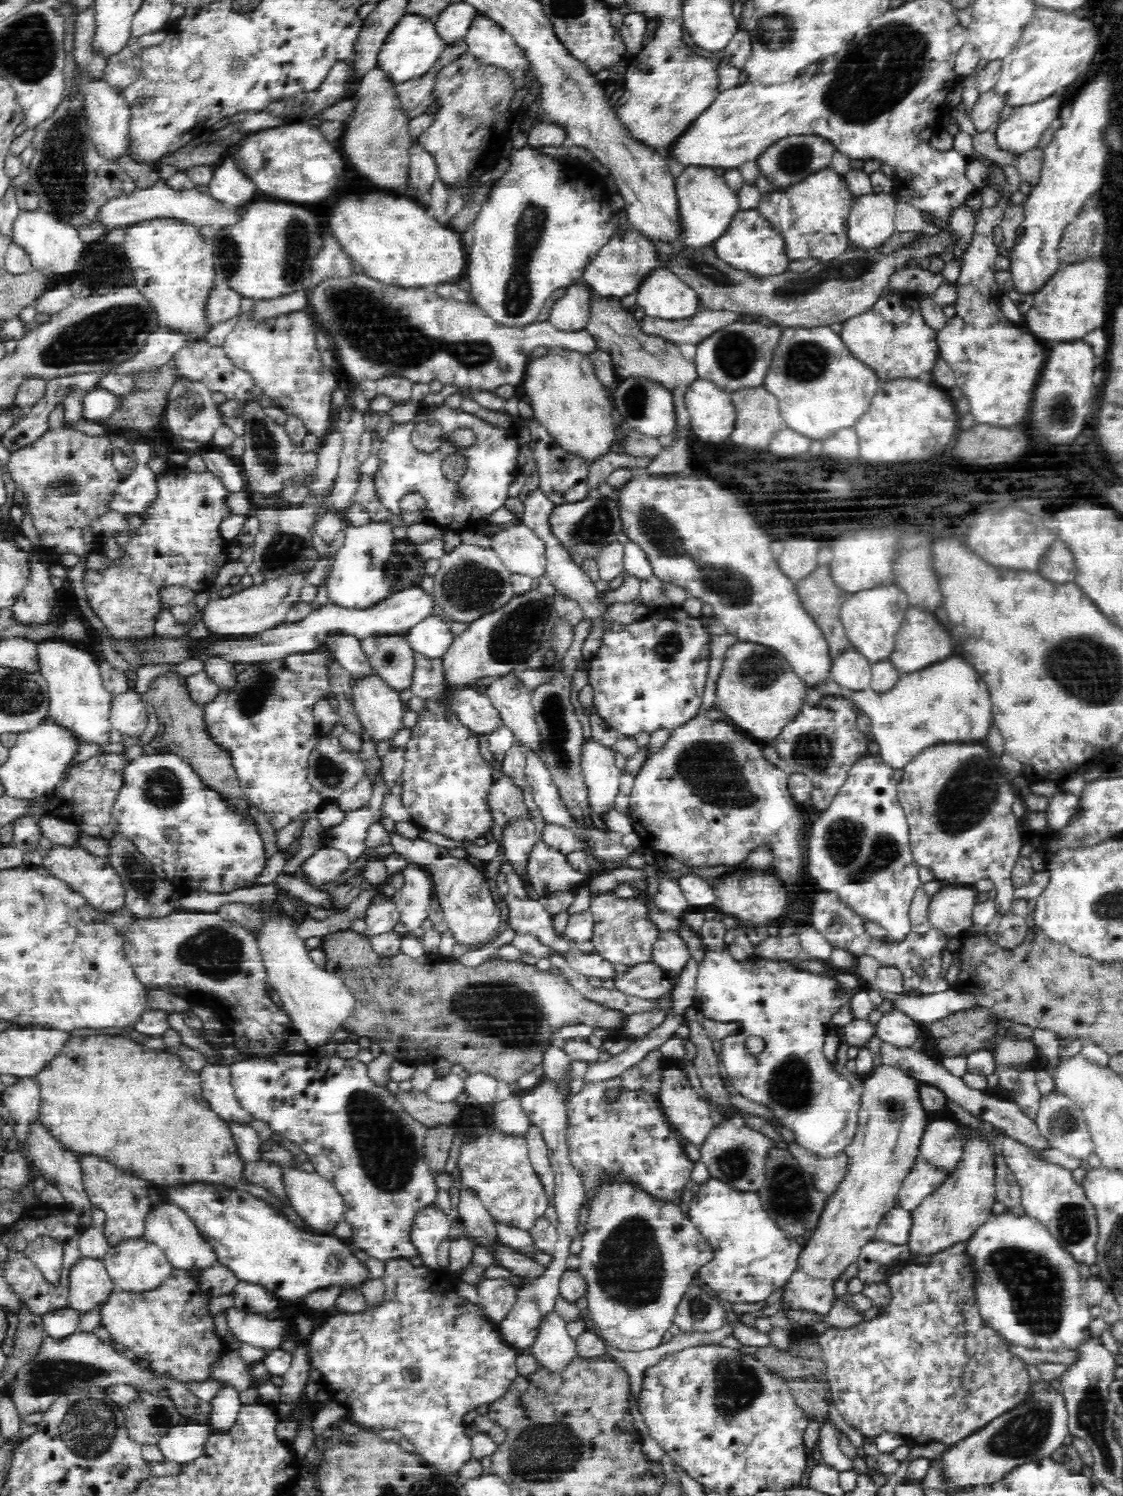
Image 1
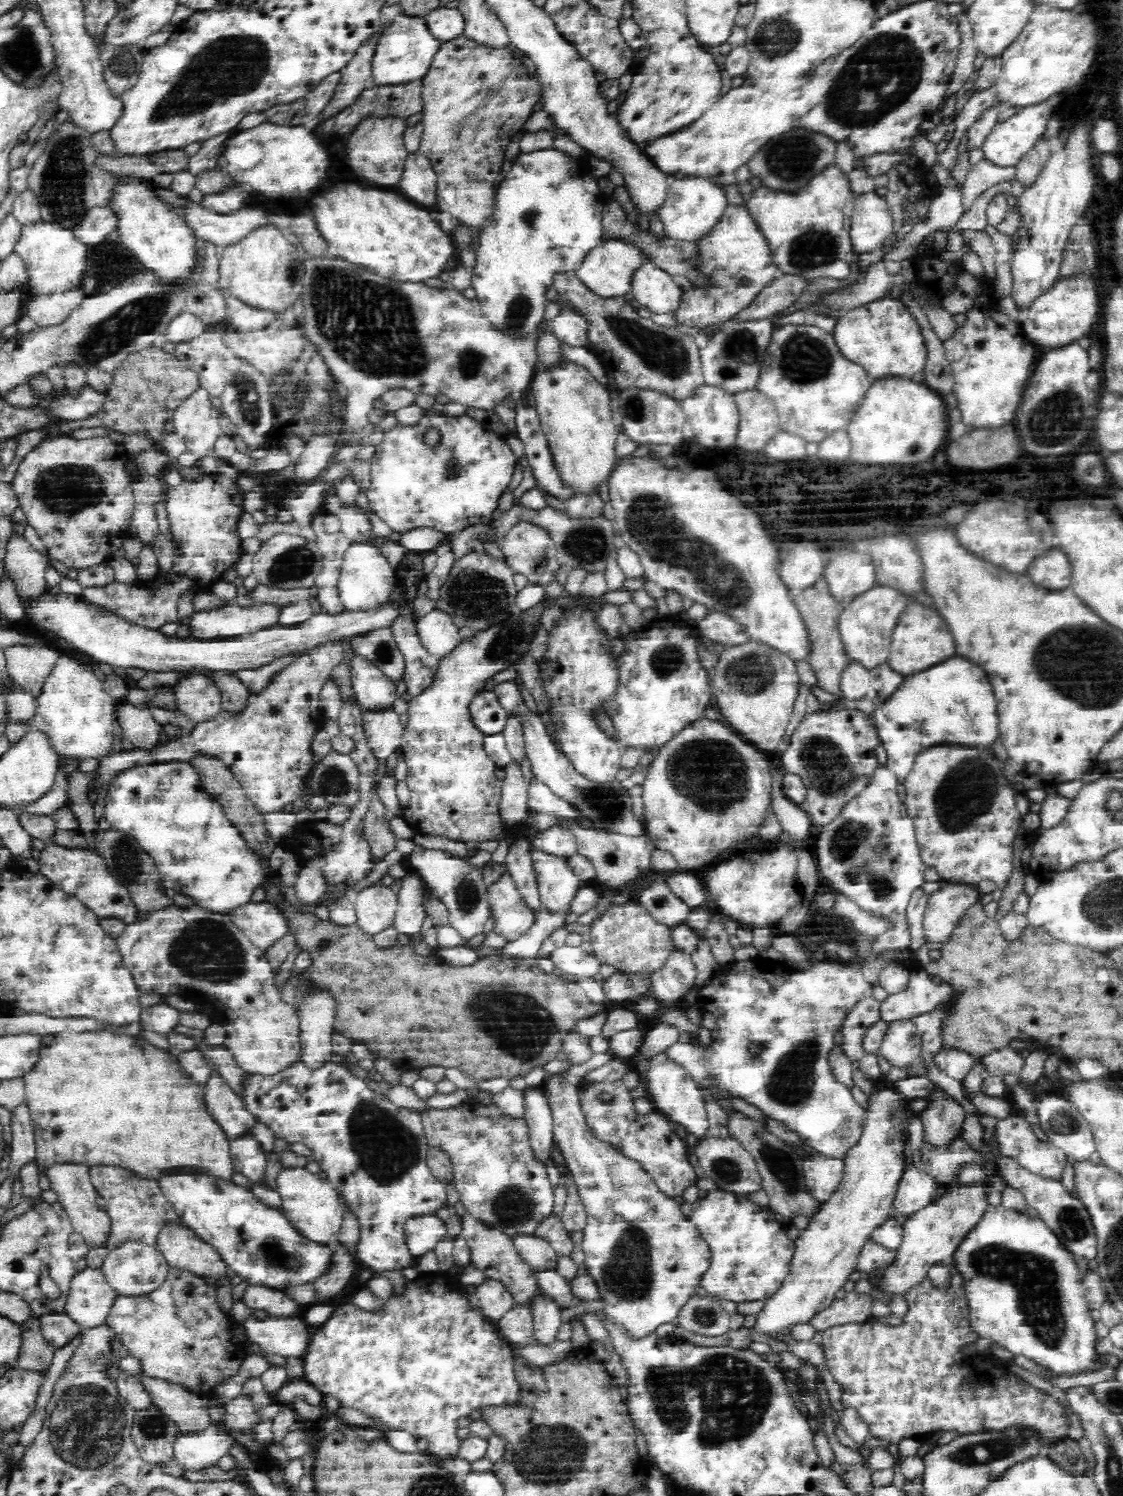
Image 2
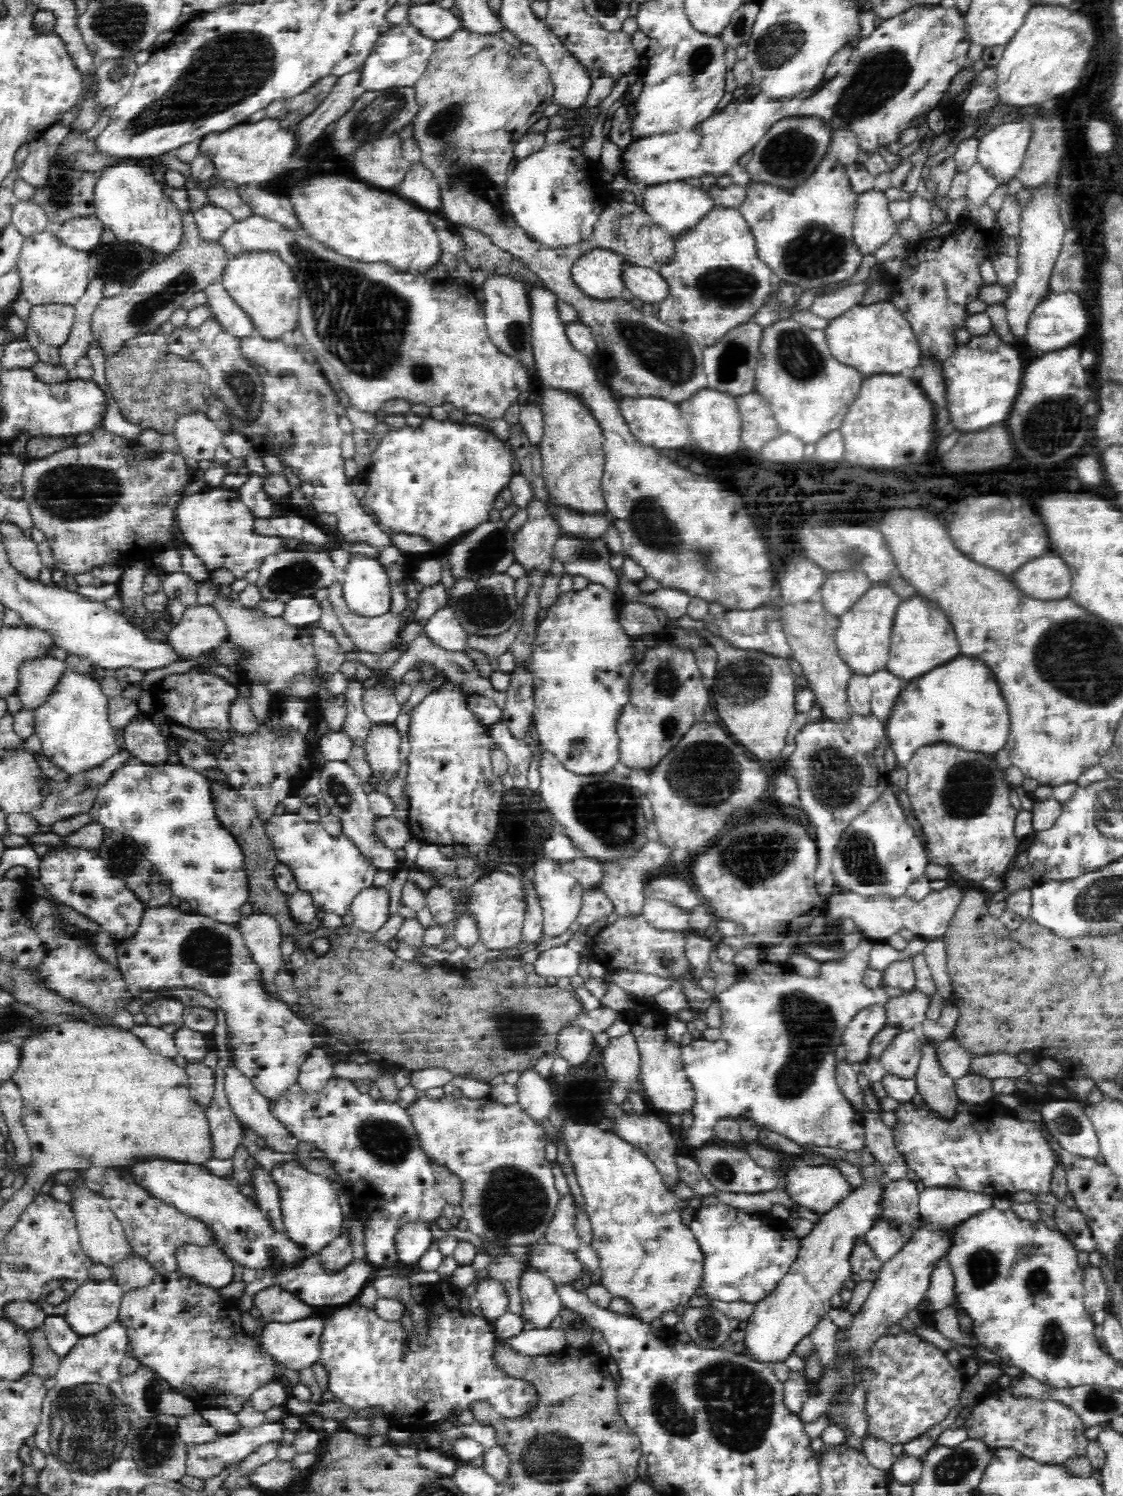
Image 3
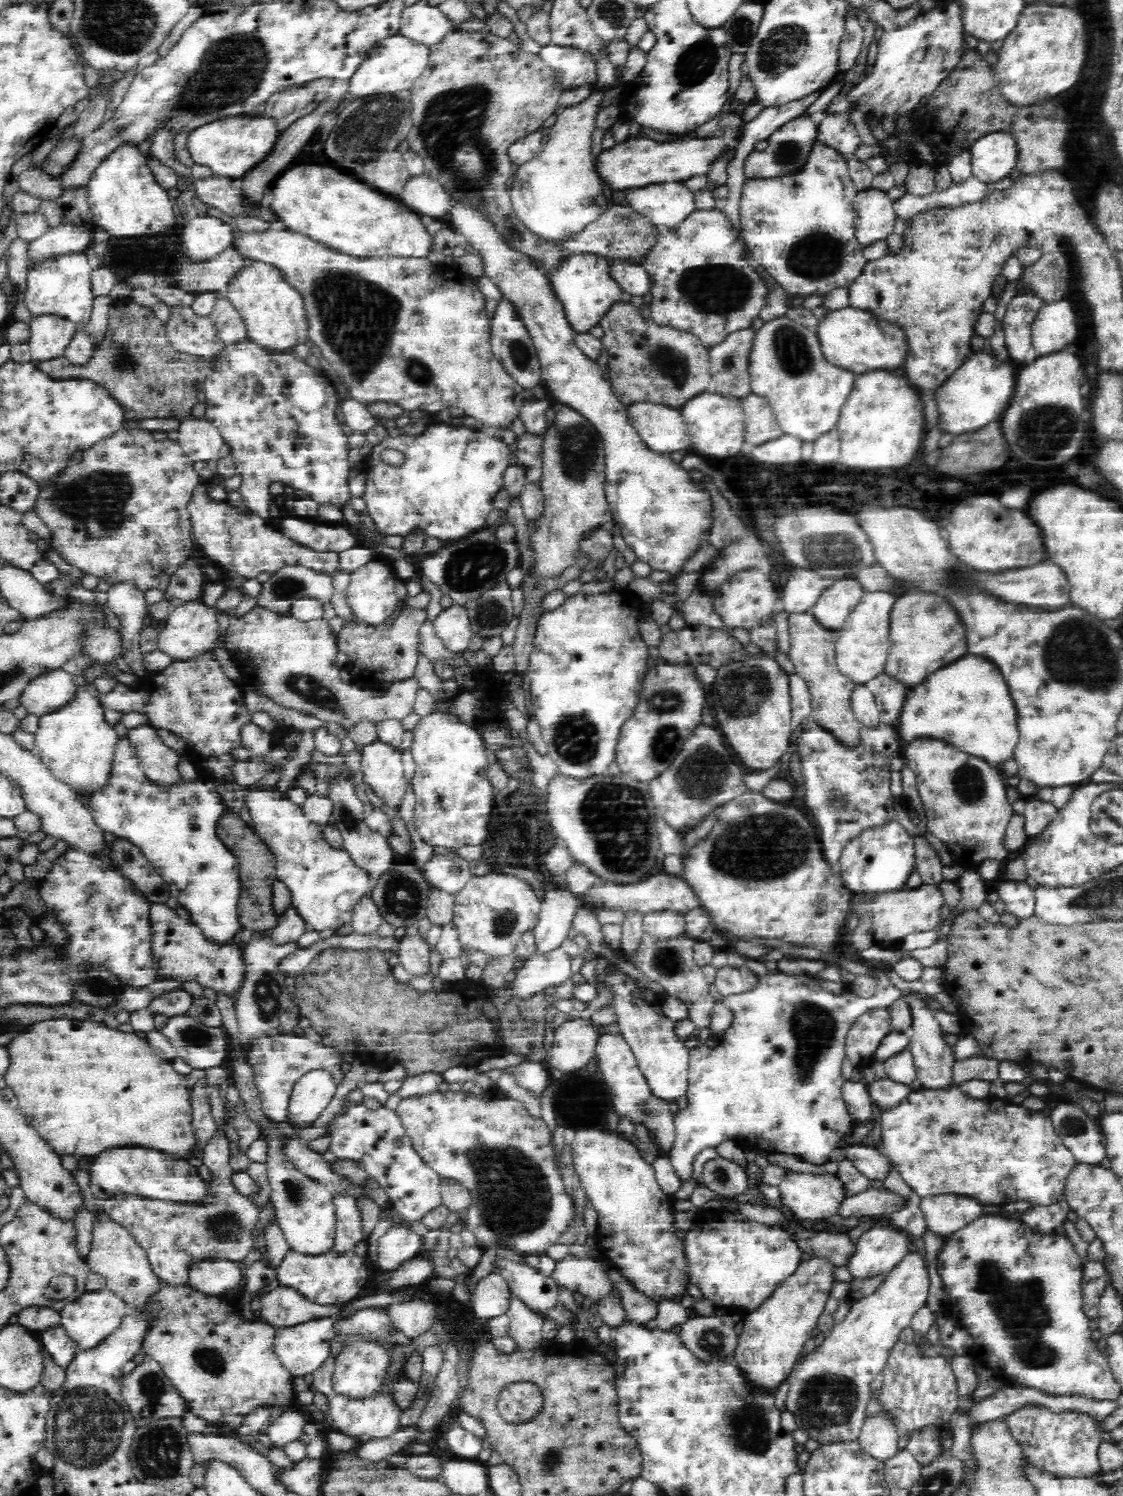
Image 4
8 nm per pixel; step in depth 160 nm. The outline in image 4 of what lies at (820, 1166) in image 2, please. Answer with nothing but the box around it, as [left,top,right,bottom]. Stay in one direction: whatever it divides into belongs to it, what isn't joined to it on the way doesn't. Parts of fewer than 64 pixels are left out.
[778,1171,846,1222]

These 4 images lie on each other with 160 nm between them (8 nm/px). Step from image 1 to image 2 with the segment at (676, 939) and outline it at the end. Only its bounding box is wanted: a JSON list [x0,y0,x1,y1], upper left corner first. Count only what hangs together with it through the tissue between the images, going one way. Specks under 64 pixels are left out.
[651,946,696,1004]

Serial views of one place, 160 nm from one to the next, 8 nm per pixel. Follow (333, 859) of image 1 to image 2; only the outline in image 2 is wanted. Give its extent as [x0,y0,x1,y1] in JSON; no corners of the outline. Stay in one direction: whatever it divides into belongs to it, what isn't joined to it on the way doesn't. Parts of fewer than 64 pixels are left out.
[293,867,328,906]

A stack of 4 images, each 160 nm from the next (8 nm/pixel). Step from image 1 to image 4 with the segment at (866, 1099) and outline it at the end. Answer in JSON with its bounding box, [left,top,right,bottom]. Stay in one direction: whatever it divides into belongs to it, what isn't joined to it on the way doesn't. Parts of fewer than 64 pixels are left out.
[734,1255,836,1390]

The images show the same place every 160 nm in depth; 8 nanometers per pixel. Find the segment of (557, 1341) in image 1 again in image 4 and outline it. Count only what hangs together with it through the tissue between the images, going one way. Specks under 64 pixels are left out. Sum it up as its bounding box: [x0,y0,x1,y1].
[492,1259,558,1317]

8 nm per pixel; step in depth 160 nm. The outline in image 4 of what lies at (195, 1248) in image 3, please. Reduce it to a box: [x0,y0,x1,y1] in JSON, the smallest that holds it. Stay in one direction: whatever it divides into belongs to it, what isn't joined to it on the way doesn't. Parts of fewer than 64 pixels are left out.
[189,1259,243,1296]

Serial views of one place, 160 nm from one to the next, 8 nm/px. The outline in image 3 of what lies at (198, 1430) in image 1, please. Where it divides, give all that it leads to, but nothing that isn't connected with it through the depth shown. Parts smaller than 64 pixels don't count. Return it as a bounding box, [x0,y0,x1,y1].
[186,1422,284,1480]

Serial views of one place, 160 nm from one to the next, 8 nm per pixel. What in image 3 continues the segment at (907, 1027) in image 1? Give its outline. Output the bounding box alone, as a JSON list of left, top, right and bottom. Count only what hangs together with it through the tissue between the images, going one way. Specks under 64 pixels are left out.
[878,1029,925,1077]

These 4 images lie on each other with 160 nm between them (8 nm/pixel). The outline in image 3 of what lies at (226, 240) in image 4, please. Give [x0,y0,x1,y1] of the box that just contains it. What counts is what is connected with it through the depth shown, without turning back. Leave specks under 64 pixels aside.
[193,203,235,242]

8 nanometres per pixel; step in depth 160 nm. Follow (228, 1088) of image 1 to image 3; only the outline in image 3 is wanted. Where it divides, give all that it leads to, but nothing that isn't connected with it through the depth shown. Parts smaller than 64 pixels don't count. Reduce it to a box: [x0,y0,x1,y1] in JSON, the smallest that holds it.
[206,1008,249,1159]

